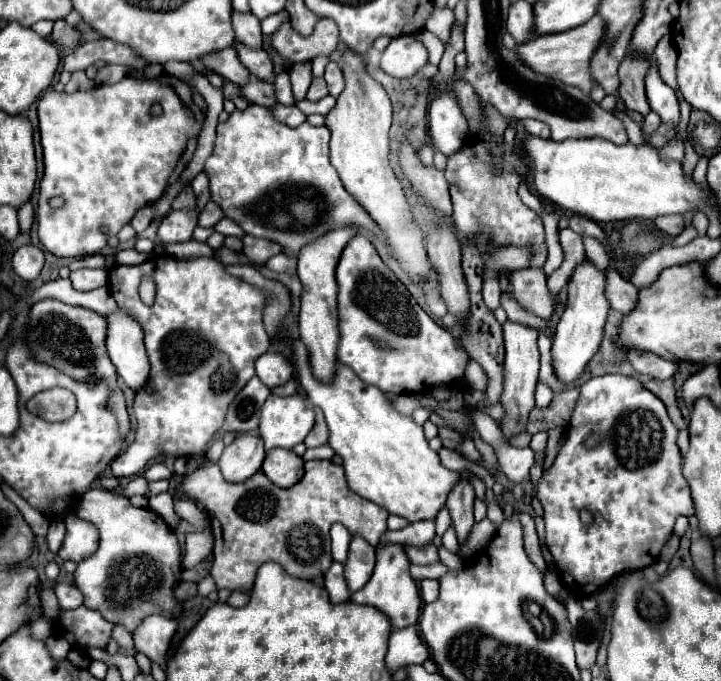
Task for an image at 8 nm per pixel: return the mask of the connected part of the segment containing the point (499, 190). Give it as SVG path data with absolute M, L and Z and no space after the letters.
M470 141L464 145L464 149L460 149L460 153L448 157L448 165L444 173L454 203L452 221L464 237L482 233L498 245L528 245L534 249L532 267L542 267L546 263L542 221L532 209L528 209L520 201L516 193L520 185L520 175L512 171L494 173L492 157L482 141Z

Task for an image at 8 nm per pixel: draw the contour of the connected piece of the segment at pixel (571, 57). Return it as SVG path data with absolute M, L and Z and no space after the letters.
M592 17L588 23L574 27L570 31L562 31L562 33L554 33L554 35L540 35L530 41L518 43L516 55L534 73L552 75L552 79L556 79L556 81L562 81L566 85L576 85L582 91L590 93L594 79L588 73L588 61L590 61L592 53L596 51L596 45L600 45L600 37L604 37L602 21L600 21L600 17Z

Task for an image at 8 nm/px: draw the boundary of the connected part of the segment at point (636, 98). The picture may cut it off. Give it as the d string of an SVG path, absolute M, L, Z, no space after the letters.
M626 55L624 61L618 67L620 87L618 87L618 99L630 107L632 111L638 111L642 115L648 115L650 105L644 97L644 73L648 69L648 59Z

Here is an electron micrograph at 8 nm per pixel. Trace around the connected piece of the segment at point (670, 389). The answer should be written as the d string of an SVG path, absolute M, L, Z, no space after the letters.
M650 379L644 383L658 399L662 399L662 403L666 405L666 411L672 419L672 423L678 427L678 429L686 429L686 421L680 413L680 407L676 403L676 391L674 391L674 381L668 379L668 381L656 381L656 379Z

